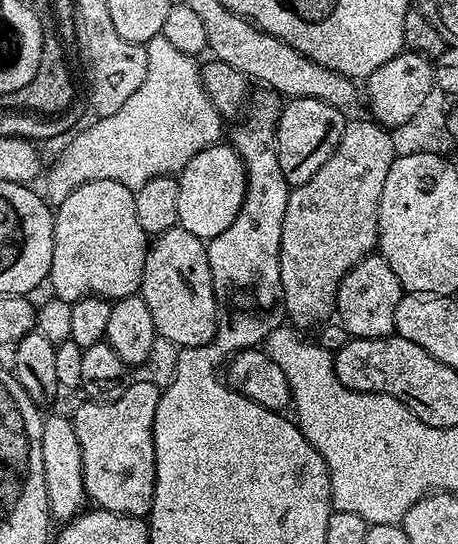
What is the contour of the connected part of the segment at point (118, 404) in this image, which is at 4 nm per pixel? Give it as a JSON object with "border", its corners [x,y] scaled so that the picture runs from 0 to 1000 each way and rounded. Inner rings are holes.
{"border":[[[321,693],[282,702],[275,722],[258,730],[258,737],[238,741],[203,741],[183,737],[155,765],[162,796],[170,803],[170,818],[179,825],[179,877],[183,906],[201,917],[223,939],[247,939],[269,947],[321,949],[336,921],[336,892],[341,890],[341,842],[336,840],[336,759],[345,752],[352,713],[338,711]]]}

